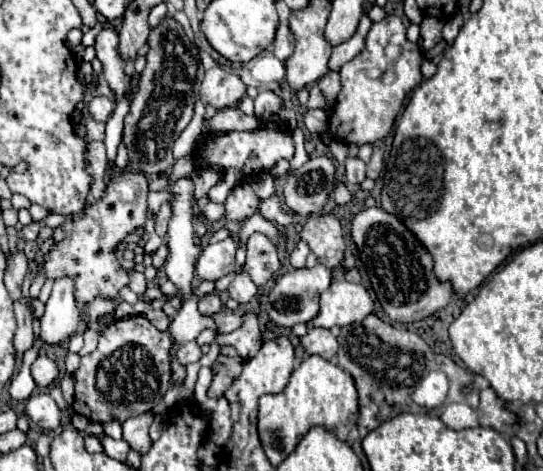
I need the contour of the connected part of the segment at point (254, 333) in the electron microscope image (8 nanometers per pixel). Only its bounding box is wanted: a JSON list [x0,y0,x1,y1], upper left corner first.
[200,313,260,367]

